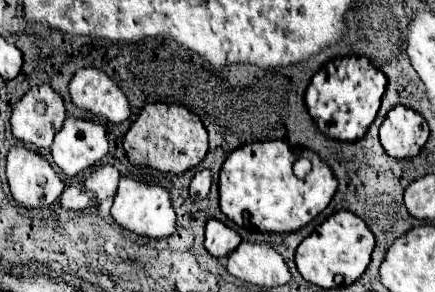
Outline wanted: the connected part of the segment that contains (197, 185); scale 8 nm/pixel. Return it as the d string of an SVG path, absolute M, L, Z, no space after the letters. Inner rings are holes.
M200 170L196 172L192 184L190 184L190 196L192 200L202 200L208 196L212 186L212 172L210 170Z

